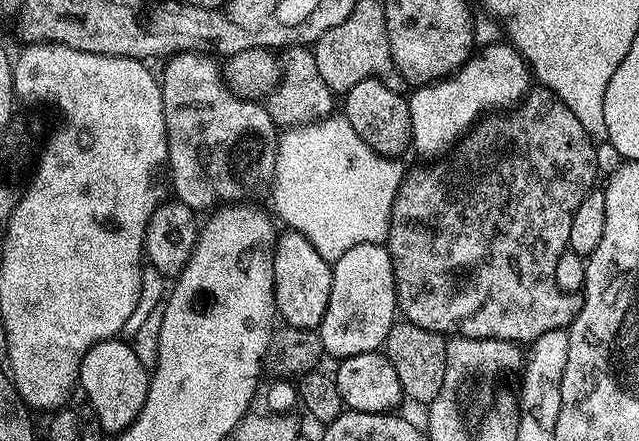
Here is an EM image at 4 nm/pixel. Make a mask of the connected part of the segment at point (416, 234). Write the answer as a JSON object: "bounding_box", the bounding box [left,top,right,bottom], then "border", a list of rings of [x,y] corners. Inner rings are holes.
{"bounding_box":[386,89,597,345],"border":[[[536,89],[536,119],[534,119],[534,115],[524,113],[526,104],[523,102],[519,104],[516,111],[518,112],[518,119],[514,118],[512,123],[508,123],[510,127],[506,129],[506,135],[516,137],[518,147],[510,149],[510,153],[506,153],[500,161],[454,161],[448,157],[443,161],[436,161],[428,165],[428,168],[421,175],[405,174],[404,180],[401,181],[396,200],[392,206],[386,246],[394,265],[398,311],[407,322],[418,325],[422,329],[441,333],[465,335],[475,339],[506,339],[514,344],[524,345],[529,340],[536,339],[536,331],[546,333],[547,331],[567,328],[582,309],[583,294],[575,291],[563,291],[558,284],[552,287],[554,283],[536,283],[536,287],[532,287],[532,291],[528,291],[528,307],[524,307],[524,275],[520,275],[520,283],[516,283],[516,235],[520,235],[520,231],[524,231],[524,223],[532,223],[532,199],[579,199],[582,201],[582,197],[586,197],[586,193],[593,190],[595,183],[592,182],[596,179],[597,144],[586,133],[586,129],[582,129],[578,117],[574,117],[574,113],[570,113],[570,109],[566,109],[563,101],[557,99],[547,89]],[[528,117],[530,117],[530,121],[536,121],[536,137],[530,135],[528,131],[526,131],[526,135],[524,135],[524,131],[518,133],[518,125],[526,125]]]}

